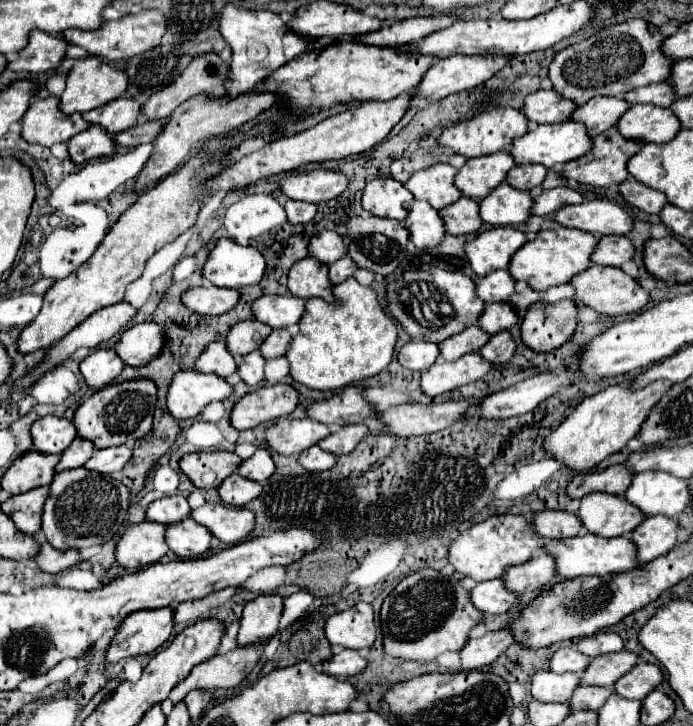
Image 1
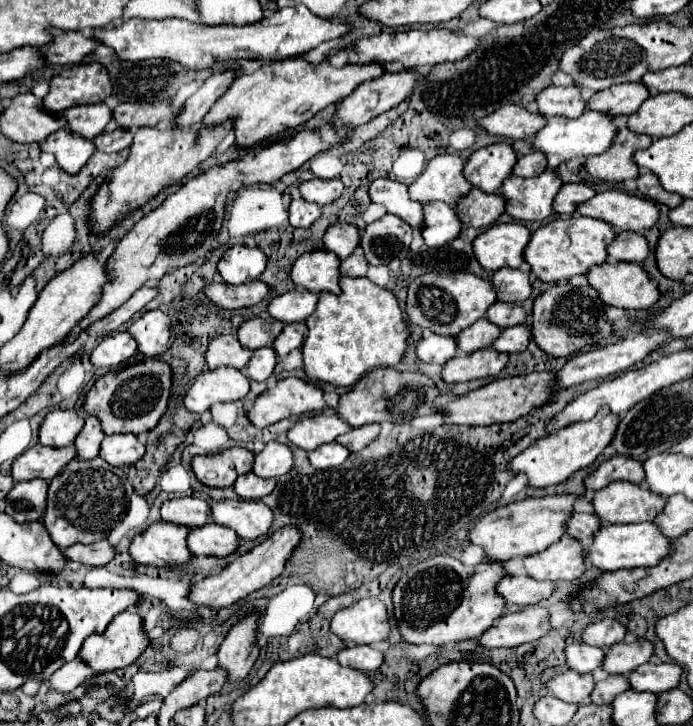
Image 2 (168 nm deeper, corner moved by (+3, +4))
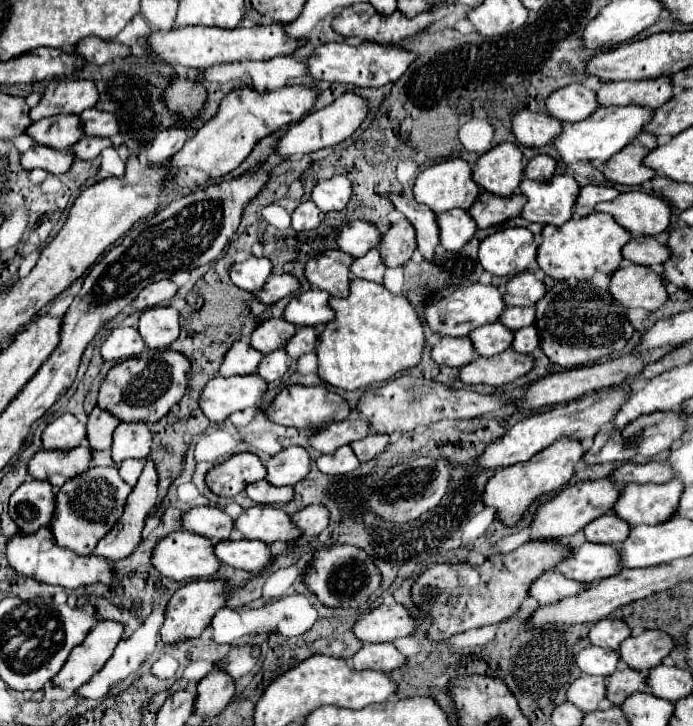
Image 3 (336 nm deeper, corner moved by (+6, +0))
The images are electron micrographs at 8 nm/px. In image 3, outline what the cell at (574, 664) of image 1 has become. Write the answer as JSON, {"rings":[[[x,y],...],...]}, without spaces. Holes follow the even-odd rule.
{"rings":[[[590,646],[590,648],[584,648],[578,654],[576,664],[584,674],[610,676],[620,666],[620,654],[614,652],[614,650],[604,650],[604,648],[598,648],[598,646]]]}

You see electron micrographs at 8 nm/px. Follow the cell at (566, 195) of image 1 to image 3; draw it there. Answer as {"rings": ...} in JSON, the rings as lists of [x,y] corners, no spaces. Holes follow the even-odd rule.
{"rings":[[[590,184],[590,186],[584,186],[580,188],[580,196],[576,200],[576,206],[574,206],[574,214],[576,216],[588,216],[594,212],[594,206],[598,202],[604,202],[604,200],[612,200],[616,198],[620,192],[612,186],[598,186],[598,184]]]}

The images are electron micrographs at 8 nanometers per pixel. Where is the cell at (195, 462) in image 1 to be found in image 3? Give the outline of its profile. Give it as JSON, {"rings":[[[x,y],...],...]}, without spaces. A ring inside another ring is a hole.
{"rings":[[[242,452],[212,468],[206,476],[206,484],[218,496],[236,496],[248,484],[262,478],[266,478],[266,468],[258,456]]]}

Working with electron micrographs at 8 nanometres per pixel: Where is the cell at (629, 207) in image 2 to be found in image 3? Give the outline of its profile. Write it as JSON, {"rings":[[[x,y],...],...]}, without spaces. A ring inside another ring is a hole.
{"rings":[[[644,192],[620,194],[610,202],[600,202],[596,210],[612,214],[620,226],[632,232],[632,236],[658,236],[668,230],[672,218],[672,208],[668,200]]]}

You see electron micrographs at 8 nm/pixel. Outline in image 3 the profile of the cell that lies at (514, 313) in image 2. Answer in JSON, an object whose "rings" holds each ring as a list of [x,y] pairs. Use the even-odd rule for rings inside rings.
{"rings":[[[534,306],[530,308],[506,308],[500,316],[500,322],[512,330],[520,330],[524,326],[534,324]]]}

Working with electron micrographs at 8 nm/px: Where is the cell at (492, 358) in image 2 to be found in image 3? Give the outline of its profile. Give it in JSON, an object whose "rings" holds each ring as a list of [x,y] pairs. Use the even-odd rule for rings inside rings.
{"rings":[[[504,350],[498,356],[482,358],[478,356],[468,366],[460,370],[462,382],[466,384],[490,384],[490,386],[504,386],[514,382],[516,378],[528,374],[534,368],[534,358],[528,354],[518,354],[514,350]],[[476,380],[476,382],[474,382]],[[498,380],[498,382],[486,382]]]}

